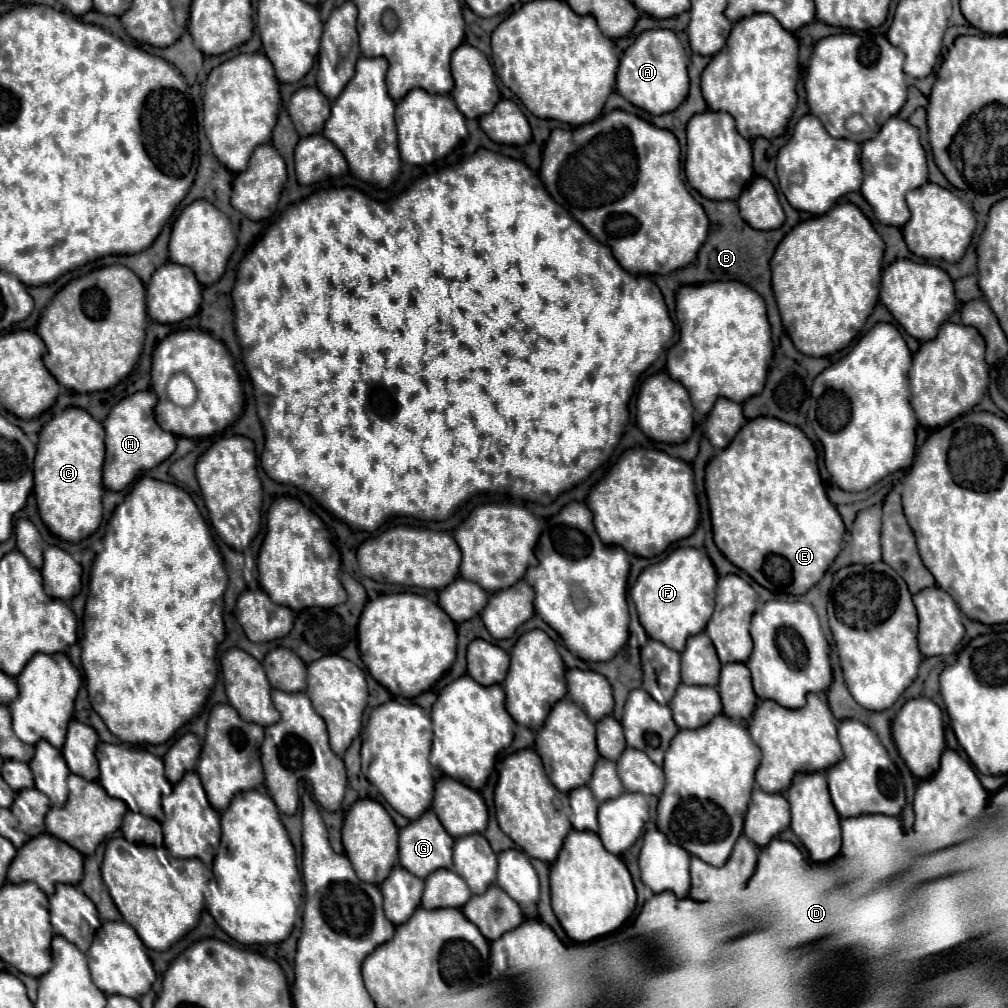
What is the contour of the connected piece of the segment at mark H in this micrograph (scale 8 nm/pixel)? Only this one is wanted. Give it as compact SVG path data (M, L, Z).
M150 390L136 392L120 400L104 420L106 428L106 462L104 462L104 486L120 492L130 486L146 470L164 462L176 448L176 436L160 430L154 418L154 406L158 398Z

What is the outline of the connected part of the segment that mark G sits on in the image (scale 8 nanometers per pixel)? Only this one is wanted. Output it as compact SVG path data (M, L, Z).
M426 810L416 822L400 830L400 864L426 878L432 870L452 866L454 838L444 830L432 810Z

